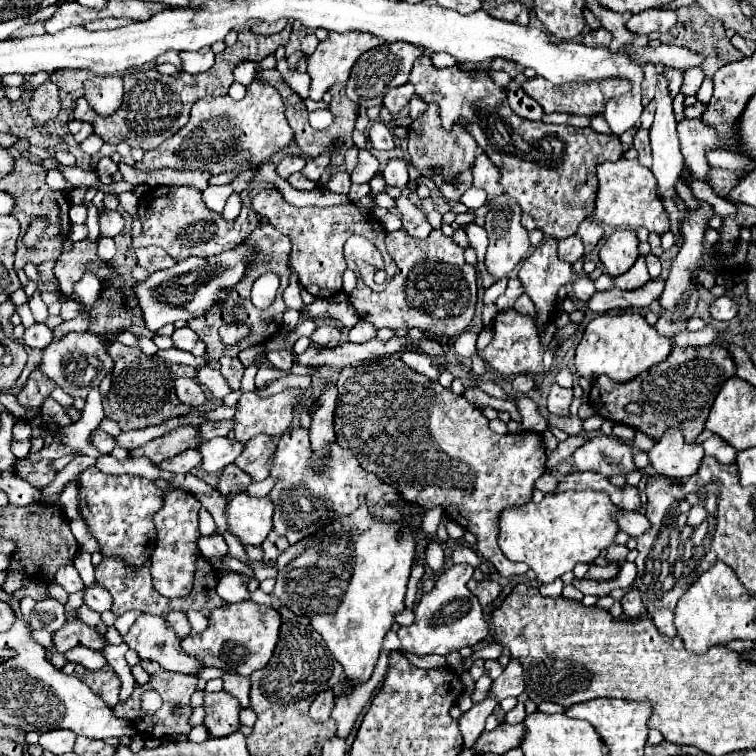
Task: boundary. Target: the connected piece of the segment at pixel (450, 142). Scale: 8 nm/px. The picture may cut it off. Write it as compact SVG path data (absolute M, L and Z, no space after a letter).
M429 106L427 112L413 124L409 126L409 138L407 138L411 166L419 174L429 176L437 184L439 192L451 204L459 202L463 192L473 186L473 166L475 166L475 158L477 158L477 142L473 140L473 136L469 132L463 132L463 128L453 128L451 132L447 132L441 126L439 110L435 106Z

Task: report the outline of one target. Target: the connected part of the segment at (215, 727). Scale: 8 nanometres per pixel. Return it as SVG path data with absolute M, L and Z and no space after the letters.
M225 690L215 692L215 694L205 694L205 726L211 736L227 736L235 730L239 730L239 700L235 696L227 694Z

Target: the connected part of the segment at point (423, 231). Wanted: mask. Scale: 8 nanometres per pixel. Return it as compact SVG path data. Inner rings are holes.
M401 194L399 198L395 198L395 208L399 210L401 218L403 218L403 228L407 228L407 232L411 232L411 236L415 238L423 238L427 234L431 234L431 224L427 222L423 210L405 194Z

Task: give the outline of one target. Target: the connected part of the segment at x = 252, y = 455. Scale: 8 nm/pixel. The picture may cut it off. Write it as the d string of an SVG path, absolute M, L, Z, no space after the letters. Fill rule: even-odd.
M257 434L245 444L245 450L239 454L235 464L241 470L245 470L253 480L265 480L269 476L267 456L271 456L273 450L275 450L273 438L267 434Z

